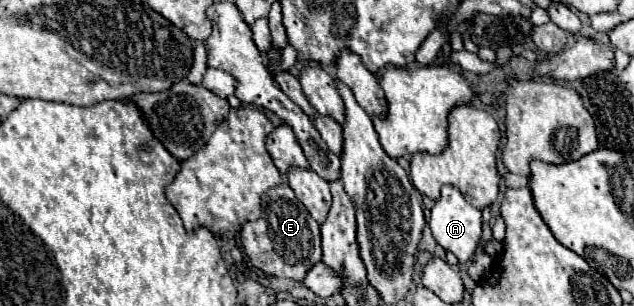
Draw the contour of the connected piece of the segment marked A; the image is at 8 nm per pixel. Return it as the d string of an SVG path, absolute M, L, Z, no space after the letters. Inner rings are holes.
M445 185L441 189L441 199L435 203L435 207L431 209L431 219L429 219L429 227L433 231L433 239L445 249L445 251L451 251L459 263L467 263L477 245L479 245L479 239L481 239L481 225L483 225L483 219L481 219L481 211L471 207L465 197L459 193L459 189L455 189L453 185Z

